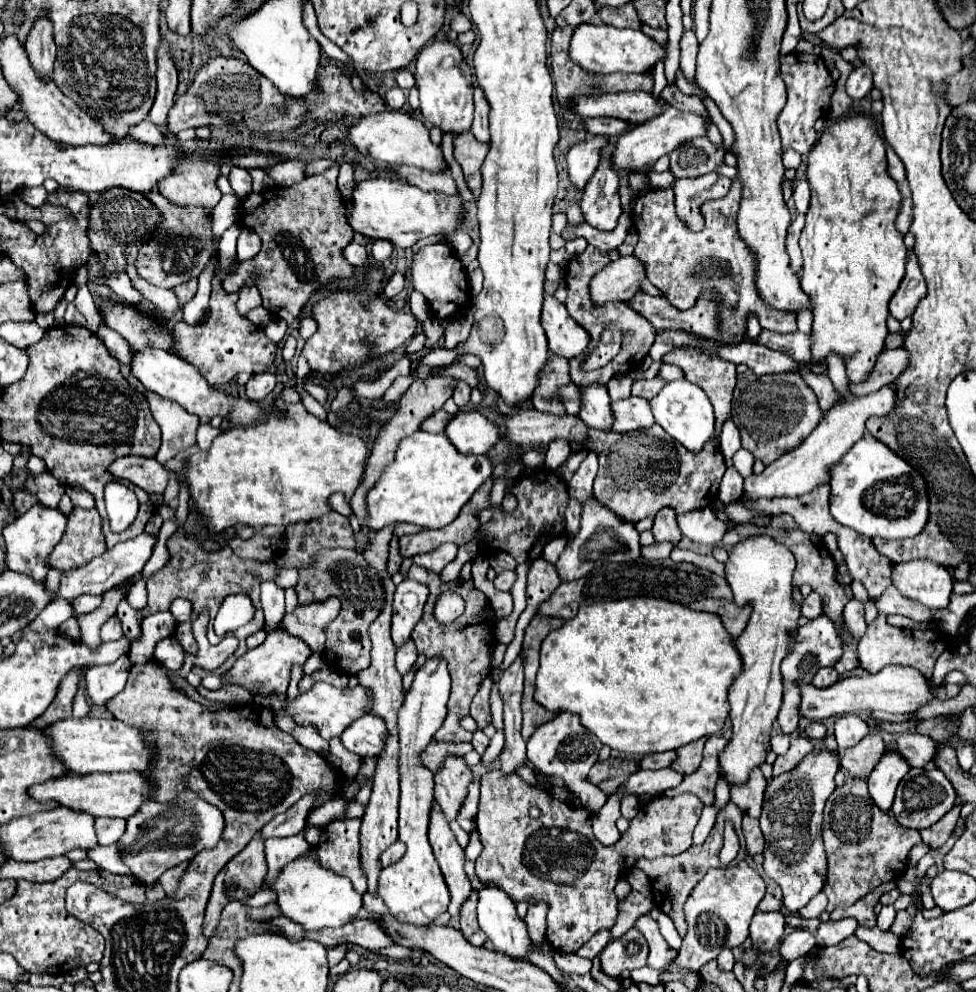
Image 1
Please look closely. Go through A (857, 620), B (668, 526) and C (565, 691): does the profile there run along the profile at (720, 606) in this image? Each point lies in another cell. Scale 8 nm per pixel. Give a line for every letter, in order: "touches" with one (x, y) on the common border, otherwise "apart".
A: apart
B: apart
C: touches (717, 616)

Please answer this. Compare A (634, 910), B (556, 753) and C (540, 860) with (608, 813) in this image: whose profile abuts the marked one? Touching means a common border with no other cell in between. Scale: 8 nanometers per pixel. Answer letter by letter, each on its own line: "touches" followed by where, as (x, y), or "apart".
A: apart
B: touches (602, 806)
C: touches (597, 838)

